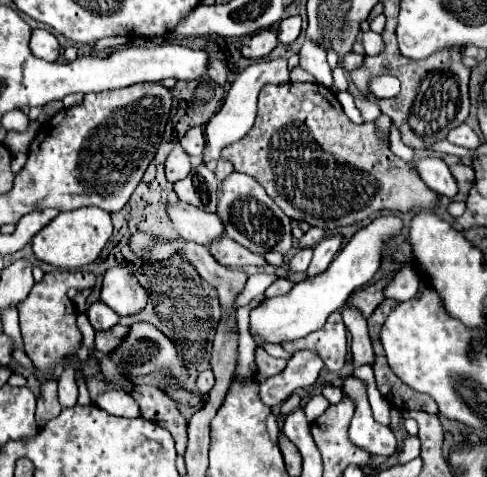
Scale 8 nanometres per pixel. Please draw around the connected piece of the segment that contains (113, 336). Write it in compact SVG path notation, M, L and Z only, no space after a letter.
M114 325L108 331L96 331L96 349L110 353L122 341L124 333L128 333L128 327L124 325Z

